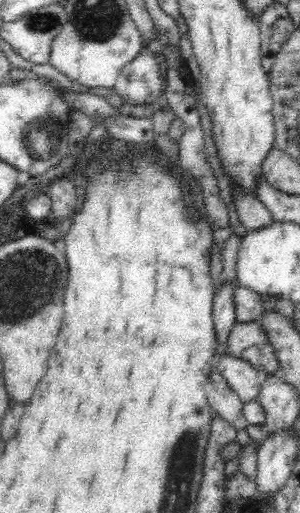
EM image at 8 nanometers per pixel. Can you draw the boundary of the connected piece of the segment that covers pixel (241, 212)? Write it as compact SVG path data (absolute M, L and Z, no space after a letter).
M232 181L229 182L229 187L238 222L246 231L267 228L276 221L254 193L244 189L240 183L232 183Z

